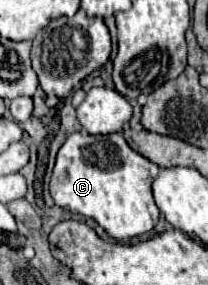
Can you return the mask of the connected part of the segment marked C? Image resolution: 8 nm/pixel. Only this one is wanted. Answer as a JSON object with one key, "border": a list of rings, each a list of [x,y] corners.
{"border":[[[78,131],[58,151],[50,195],[58,207],[94,219],[112,239],[124,243],[152,231],[160,219],[160,209],[152,197],[152,181],[158,171],[160,167],[136,153],[122,133],[90,135]]]}

